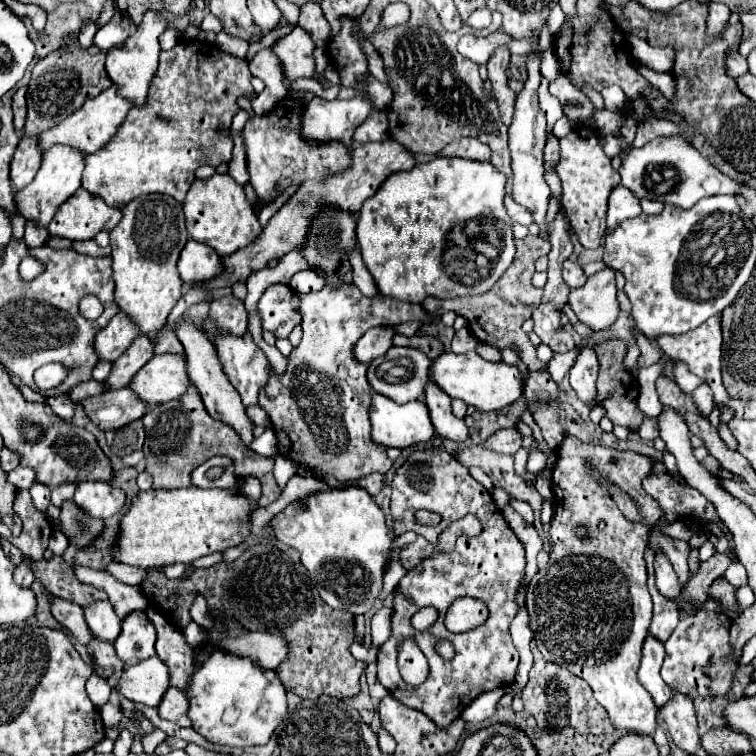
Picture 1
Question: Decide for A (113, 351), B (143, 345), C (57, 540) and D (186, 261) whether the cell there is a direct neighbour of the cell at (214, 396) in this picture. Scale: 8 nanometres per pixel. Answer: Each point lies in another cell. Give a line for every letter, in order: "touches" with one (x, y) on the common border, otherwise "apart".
A: apart
B: apart
C: apart
D: apart

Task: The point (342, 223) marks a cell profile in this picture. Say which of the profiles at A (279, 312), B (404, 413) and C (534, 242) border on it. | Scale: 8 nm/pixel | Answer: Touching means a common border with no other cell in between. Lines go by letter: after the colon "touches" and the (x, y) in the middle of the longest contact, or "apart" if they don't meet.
A: touches (298, 304)
B: touches (370, 425)
C: touches (426, 312)

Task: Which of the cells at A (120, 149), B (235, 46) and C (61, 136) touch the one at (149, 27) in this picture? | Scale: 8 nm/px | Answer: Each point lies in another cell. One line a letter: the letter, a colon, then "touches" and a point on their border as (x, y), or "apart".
A: touches (150, 82)
B: apart
C: touches (121, 96)

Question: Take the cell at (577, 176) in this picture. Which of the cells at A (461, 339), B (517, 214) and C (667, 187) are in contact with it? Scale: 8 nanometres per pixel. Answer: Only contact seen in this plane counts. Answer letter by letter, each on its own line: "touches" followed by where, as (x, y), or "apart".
A: apart
B: apart
C: touches (619, 177)

